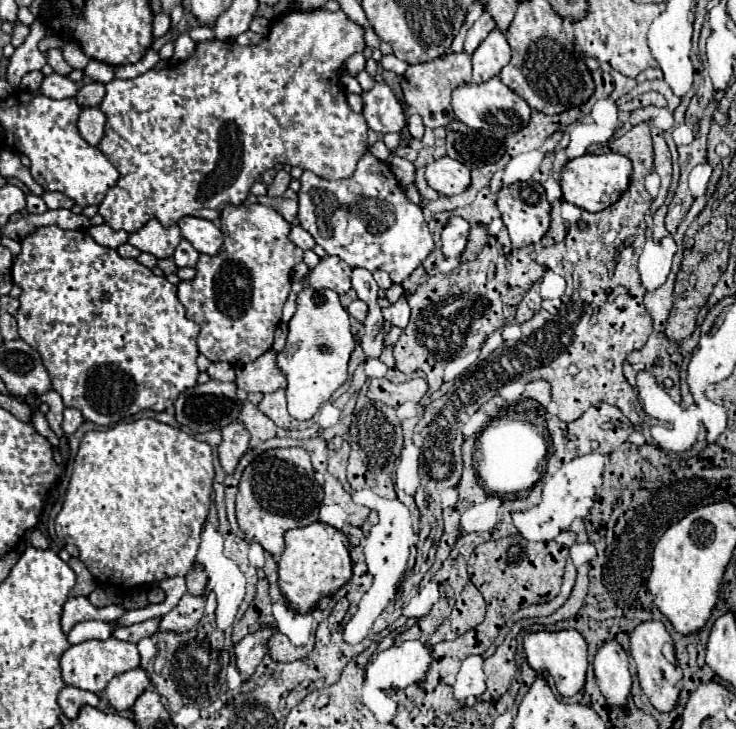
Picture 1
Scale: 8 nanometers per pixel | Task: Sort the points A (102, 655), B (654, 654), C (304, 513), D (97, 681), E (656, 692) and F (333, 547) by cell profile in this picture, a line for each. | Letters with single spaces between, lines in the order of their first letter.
A D
B E
C
F

